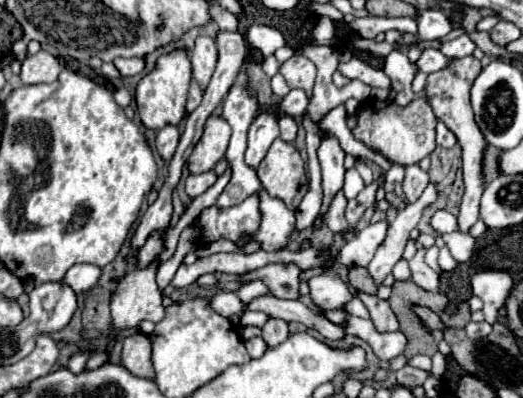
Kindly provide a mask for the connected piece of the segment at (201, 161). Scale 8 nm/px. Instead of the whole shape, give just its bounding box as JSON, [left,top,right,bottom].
[187,115,231,173]

